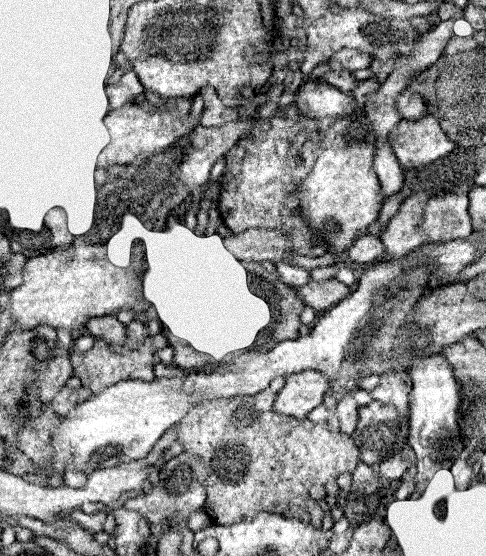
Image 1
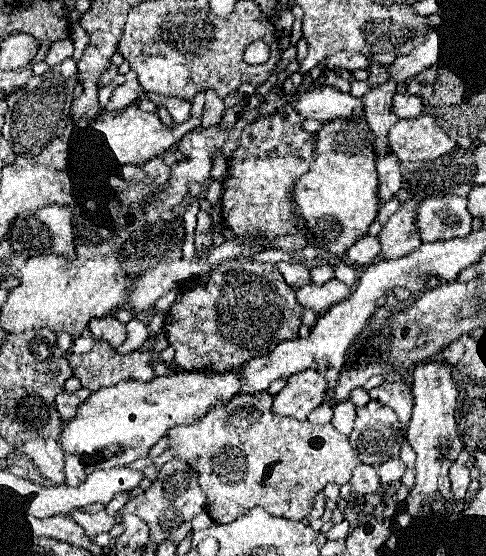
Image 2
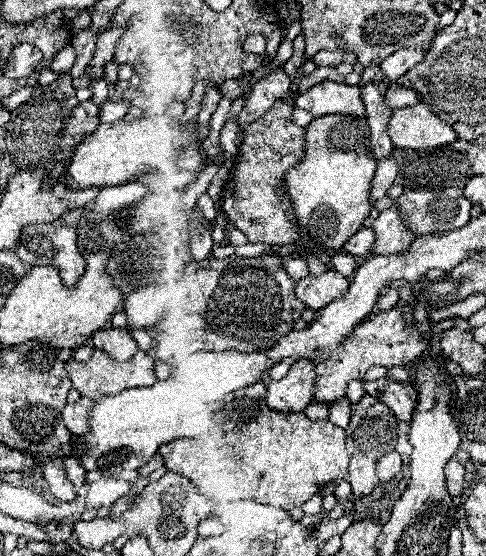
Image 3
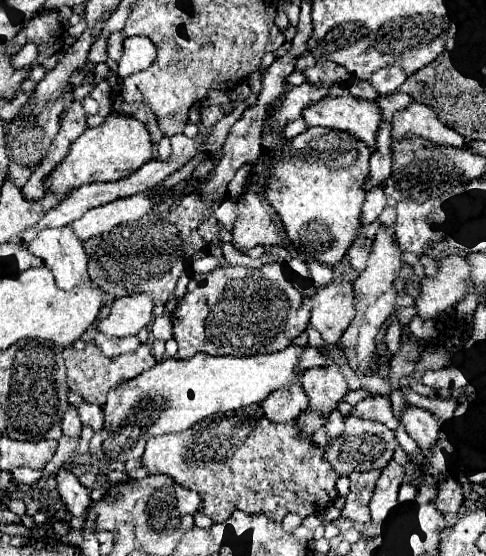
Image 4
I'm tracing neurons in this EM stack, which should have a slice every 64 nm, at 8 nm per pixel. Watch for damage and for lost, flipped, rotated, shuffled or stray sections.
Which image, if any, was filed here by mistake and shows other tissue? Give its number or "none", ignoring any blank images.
none

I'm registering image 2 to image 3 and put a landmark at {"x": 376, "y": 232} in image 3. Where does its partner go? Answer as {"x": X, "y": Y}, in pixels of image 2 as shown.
{"x": 378, "y": 240}

